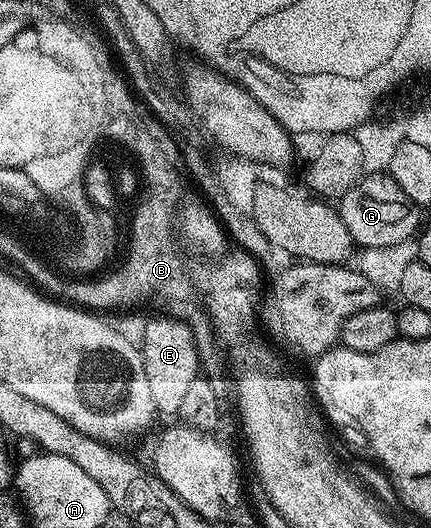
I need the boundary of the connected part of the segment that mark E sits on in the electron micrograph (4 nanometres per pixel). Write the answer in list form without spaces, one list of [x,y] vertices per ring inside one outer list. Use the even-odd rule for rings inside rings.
[[[159,315],[156,316],[156,321],[151,321],[147,326],[143,329],[143,345],[141,341],[141,352],[143,355],[143,366],[145,367],[145,379],[149,379],[149,395],[153,395],[153,403],[155,404],[155,412],[156,414],[162,415],[163,413],[167,417],[174,418],[176,414],[178,414],[179,408],[181,407],[181,402],[185,400],[185,394],[189,392],[189,383],[193,383],[195,378],[200,376],[201,368],[199,361],[199,353],[196,349],[195,338],[193,336],[192,330],[188,328],[184,322],[176,319],[172,319],[167,315]]]

